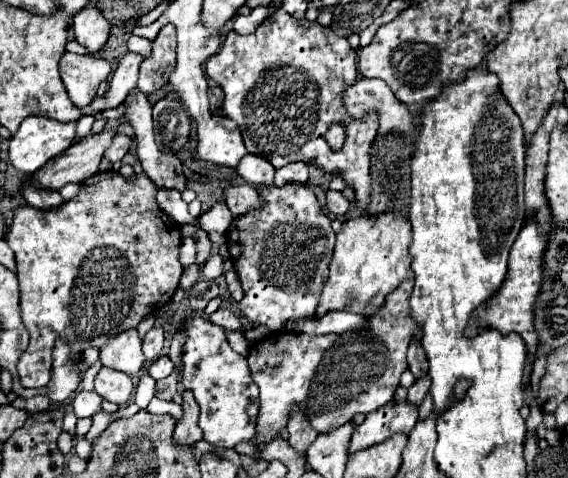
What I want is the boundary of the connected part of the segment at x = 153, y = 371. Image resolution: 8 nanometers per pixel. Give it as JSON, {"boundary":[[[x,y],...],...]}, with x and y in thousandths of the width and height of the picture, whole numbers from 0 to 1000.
{"boundary":[[[283,743],[283,747],[280,747],[273,759],[266,759],[266,768],[262,768],[262,785],[266,785],[269,793],[287,793],[287,789],[294,789],[301,776],[305,776],[305,759],[298,755],[294,743]]]}

